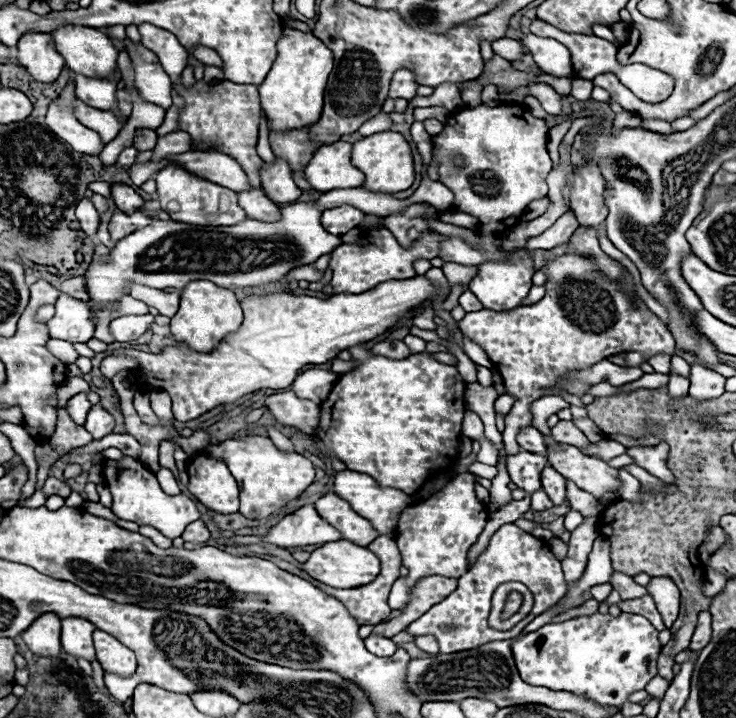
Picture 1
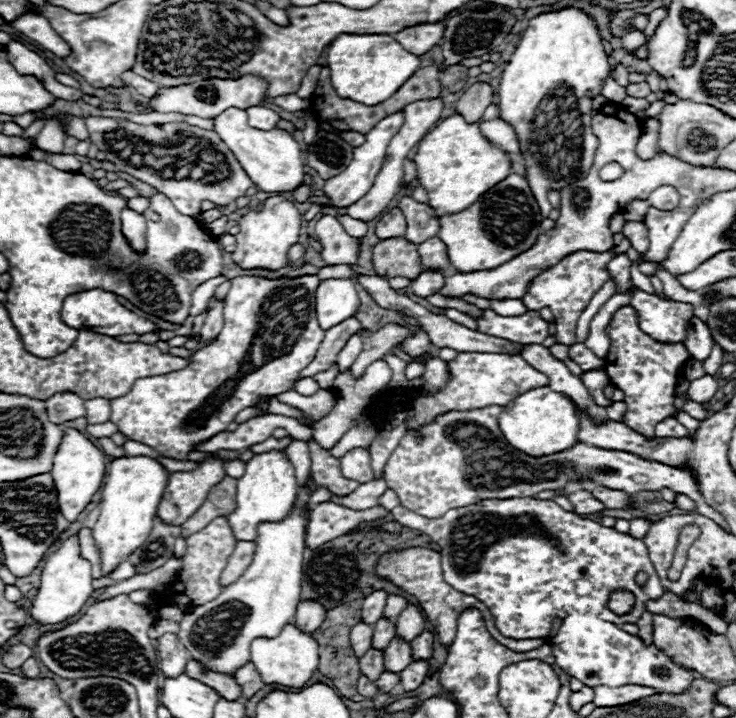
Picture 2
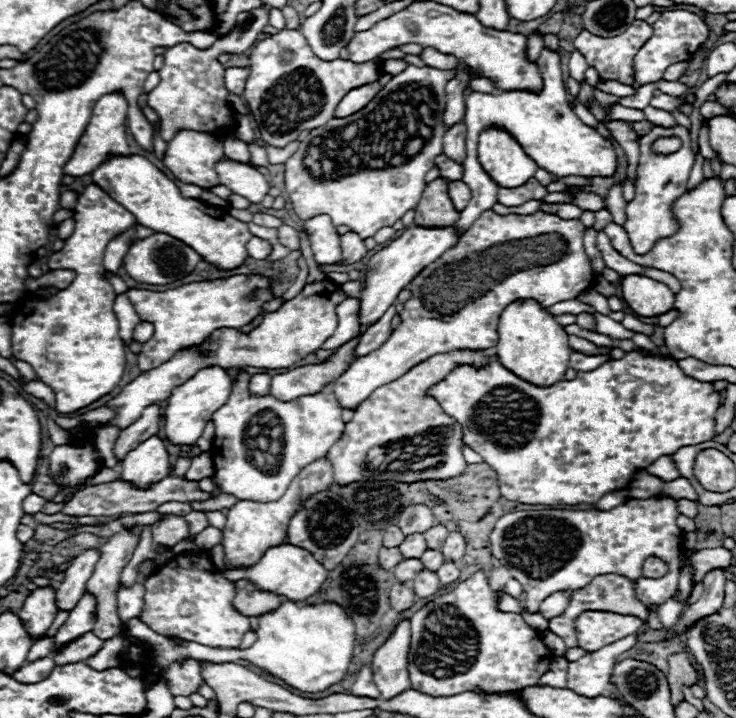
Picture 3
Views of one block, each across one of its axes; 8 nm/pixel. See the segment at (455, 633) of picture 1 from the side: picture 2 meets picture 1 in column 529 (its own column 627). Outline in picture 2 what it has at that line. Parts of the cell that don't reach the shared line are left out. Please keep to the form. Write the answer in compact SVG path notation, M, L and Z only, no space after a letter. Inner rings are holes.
M534 498L484 500L484 502L478 502L478 504L474 504L474 506L464 506L464 508L460 508L460 510L448 510L448 514L444 514L444 516L440 516L440 518L424 518L424 516L416 514L416 512L404 508L404 506L396 506L394 510L390 510L390 514L392 514L392 518L394 518L396 522L400 522L402 526L408 526L408 528L414 528L414 530L420 530L420 532L428 534L428 536L442 548L440 554L442 554L442 572L444 572L444 580L446 580L452 588L460 590L462 594L472 594L474 598L480 598L480 602L484 602L484 604L488 606L490 614L494 616L496 628L498 628L506 638L548 638L554 618L562 618L562 620L564 620L568 614L574 614L574 612L580 612L580 614L584 614L584 612L586 612L586 614L596 614L598 618L604 618L604 620L608 620L608 622L614 622L616 626L622 626L622 624L636 624L636 622L640 620L640 616L646 612L646 602L648 602L648 600L658 600L658 598L664 594L664 588L662 588L662 584L660 584L660 578L658 578L658 574L656 574L656 570L654 570L654 566L652 566L652 562L650 562L650 558L648 558L648 548L646 548L646 544L644 544L640 538L632 538L630 534L618 532L616 528L606 528L606 526L602 526L602 524L598 524L598 522L592 522L592 520L586 520L586 518L582 518L582 516L578 516L578 514L566 512L566 510L562 510L562 508L560 508L556 502L552 502L552 500L534 500ZM638 572L644 572L644 574L648 576L648 580L646 580L644 586L638 586L638 584L636 584L636 574L638 574ZM580 582L590 586L590 592L586 590L584 596L578 594L578 584L580 584ZM616 588L626 588L626 590L632 590L632 592L636 594L636 604L634 604L632 614L616 616L616 614L612 614L612 612L606 608L608 596L610 596L610 592L616 590Z

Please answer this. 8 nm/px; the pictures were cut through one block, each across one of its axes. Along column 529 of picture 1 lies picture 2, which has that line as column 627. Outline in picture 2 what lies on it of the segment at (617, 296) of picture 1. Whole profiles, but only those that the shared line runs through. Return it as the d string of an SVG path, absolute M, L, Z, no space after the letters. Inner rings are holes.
M624 306L612 316L608 336L610 352L604 370L610 376L610 382L626 396L624 424L644 438L656 438L656 424L666 418L676 418L674 388L676 380L682 378L682 366L690 360L690 354L684 344L662 344L644 334L636 322L636 310L632 310L632 306Z

